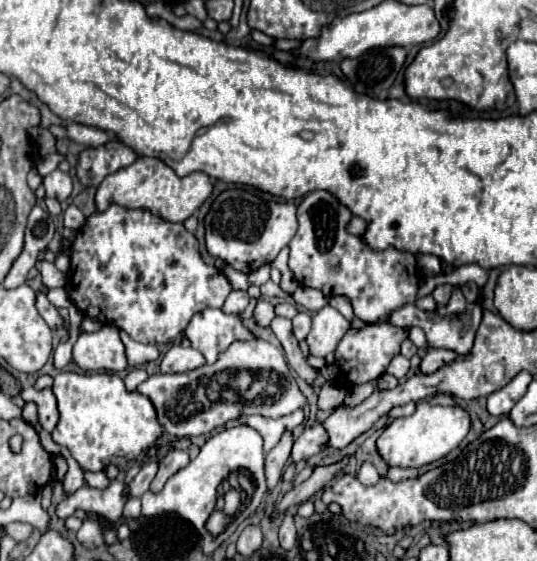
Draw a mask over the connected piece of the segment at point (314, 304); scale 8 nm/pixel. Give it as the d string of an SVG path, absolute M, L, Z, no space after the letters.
M299 287L293 293L293 299L295 299L295 303L303 305L307 311L319 311L329 303L329 299L321 291L309 289L309 287Z

